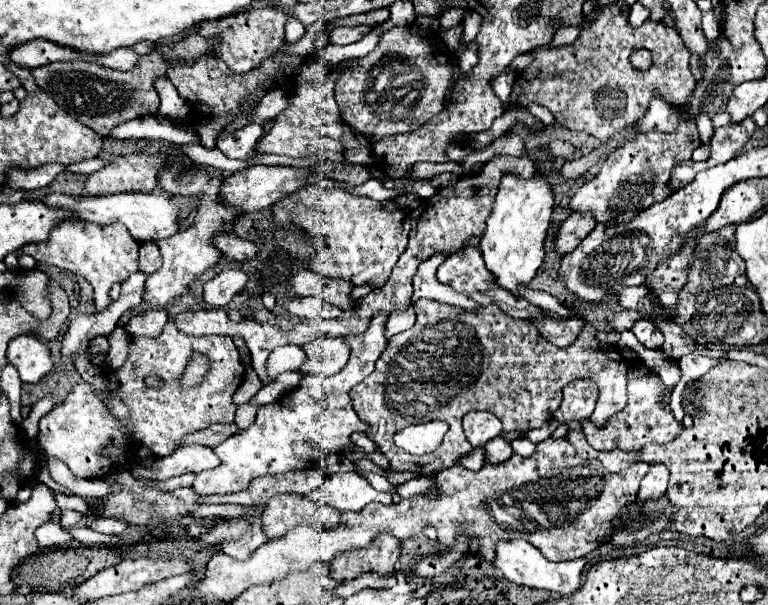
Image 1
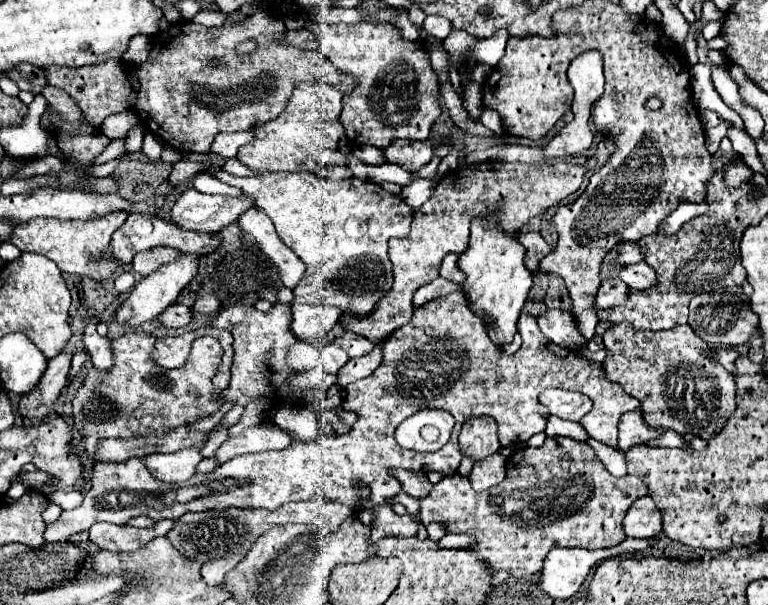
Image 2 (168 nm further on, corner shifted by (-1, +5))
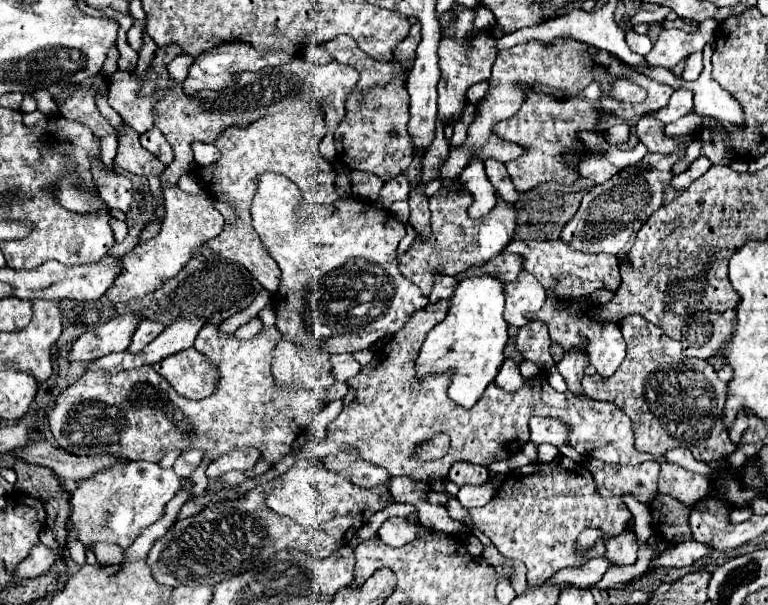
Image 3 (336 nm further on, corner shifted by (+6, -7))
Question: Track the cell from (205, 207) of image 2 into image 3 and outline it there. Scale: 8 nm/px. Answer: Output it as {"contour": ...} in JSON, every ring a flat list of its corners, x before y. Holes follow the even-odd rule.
{"contour":[[178,187,164,189,164,207,166,207,166,217,162,221,160,233,154,239,136,245,128,255,122,257,124,269,116,279,116,283,112,285,112,289,106,291,108,301,124,303,134,297,144,297,148,293,154,293,166,283,166,279,178,275,178,271,188,263,188,259,192,259,192,253,200,245,208,243,224,229,224,217,210,217,208,199,188,195]]}

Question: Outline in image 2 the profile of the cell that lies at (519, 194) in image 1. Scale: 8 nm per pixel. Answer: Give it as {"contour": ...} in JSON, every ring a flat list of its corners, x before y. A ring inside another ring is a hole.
{"contour":[[473,219,469,249,465,253,461,253,461,257,459,257,459,269,465,275,463,293,465,293,465,299,469,303,469,309,477,317,481,317,481,321,487,329,487,335,497,345,497,349,503,349,505,345,509,345,513,341,513,337,517,333,519,313,521,313,521,309,525,305,525,299,529,295,529,289,533,285,533,275,531,275,531,271,527,271,523,259,525,259,525,251,523,251,523,245,517,243,517,233,507,235,507,233,499,231,499,227,493,225,489,219,485,219,485,221,483,219]]}

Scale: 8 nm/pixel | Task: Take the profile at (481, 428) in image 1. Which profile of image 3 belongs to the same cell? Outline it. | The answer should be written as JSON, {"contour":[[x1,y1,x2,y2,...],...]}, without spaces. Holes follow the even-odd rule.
{"contour":[[456,461,450,467,448,479,454,481,456,485,480,485,480,483,484,483,488,479,488,469,482,467,482,465]]}

